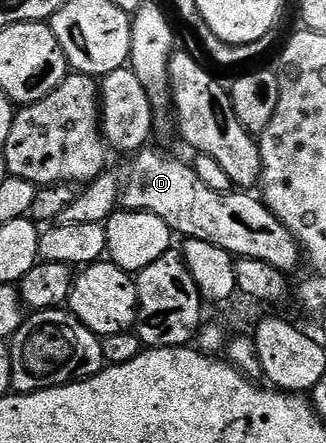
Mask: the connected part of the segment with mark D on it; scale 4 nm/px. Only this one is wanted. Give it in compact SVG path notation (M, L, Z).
M147 147L131 156L126 165L126 178L120 181L120 201L125 208L144 211L164 219L175 234L182 233L183 238L195 237L204 239L204 243L216 243L216 247L224 247L224 251L233 253L235 258L251 257L263 261L280 270L284 275L300 265L300 246L298 240L291 235L288 227L276 219L276 215L257 196L246 191L221 193L212 191L212 187L204 187L196 175L193 164L177 161L166 153L157 153L153 147Z

